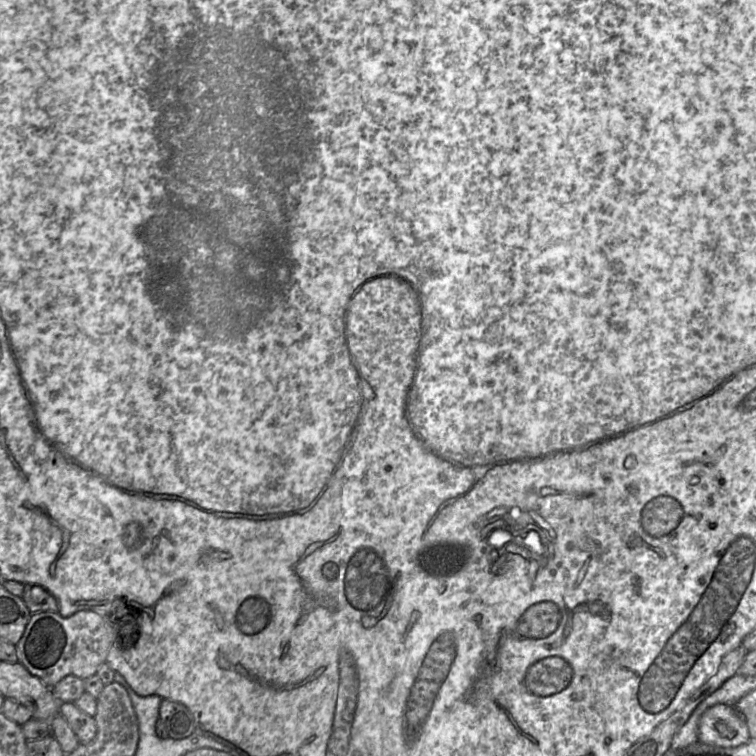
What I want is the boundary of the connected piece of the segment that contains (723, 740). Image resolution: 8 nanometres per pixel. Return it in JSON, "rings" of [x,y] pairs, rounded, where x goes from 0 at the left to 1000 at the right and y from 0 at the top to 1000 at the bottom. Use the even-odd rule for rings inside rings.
{"rings":[[[943,933],[925,952],[923,981],[966,989],[987,984],[992,978],[988,956],[971,934]]]}

